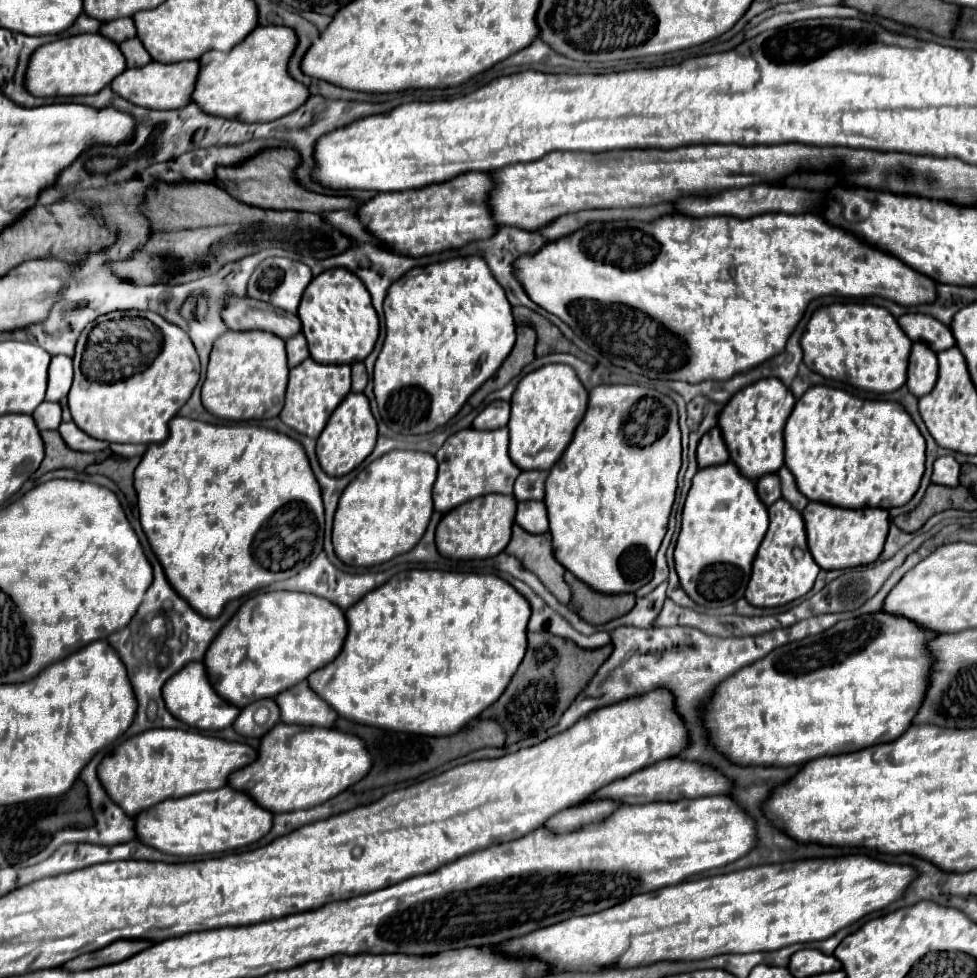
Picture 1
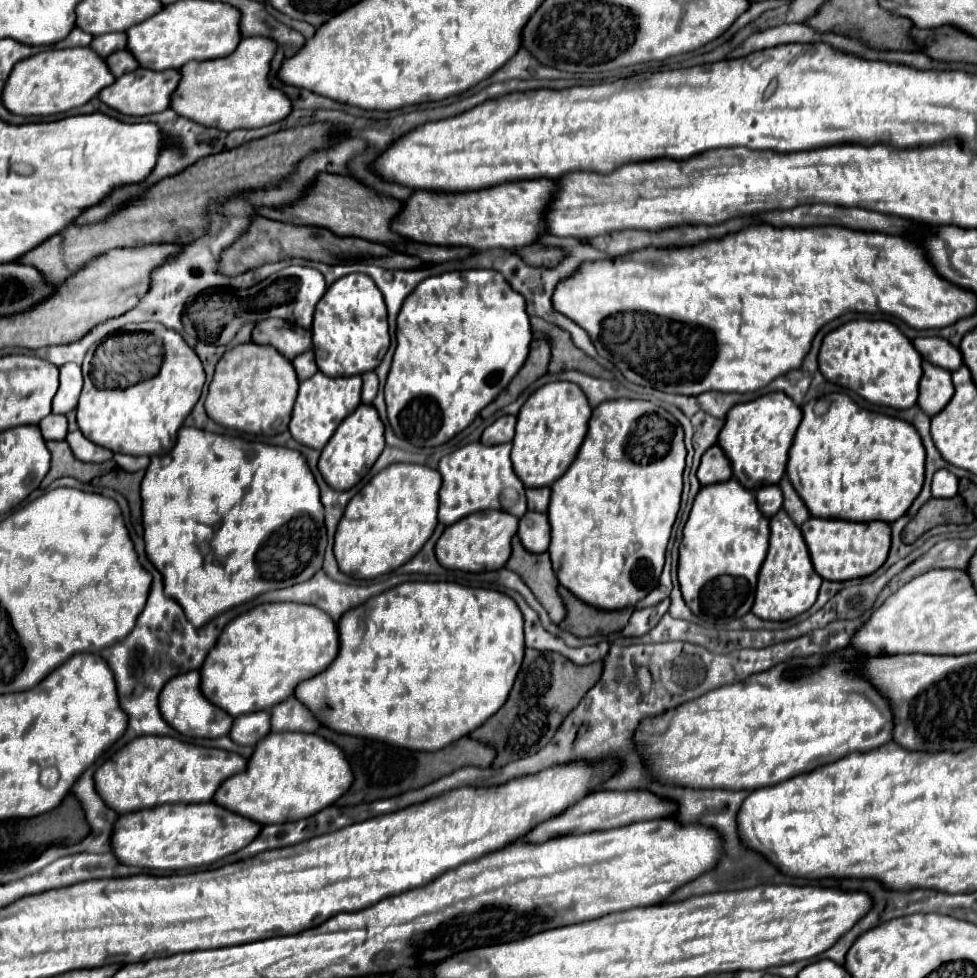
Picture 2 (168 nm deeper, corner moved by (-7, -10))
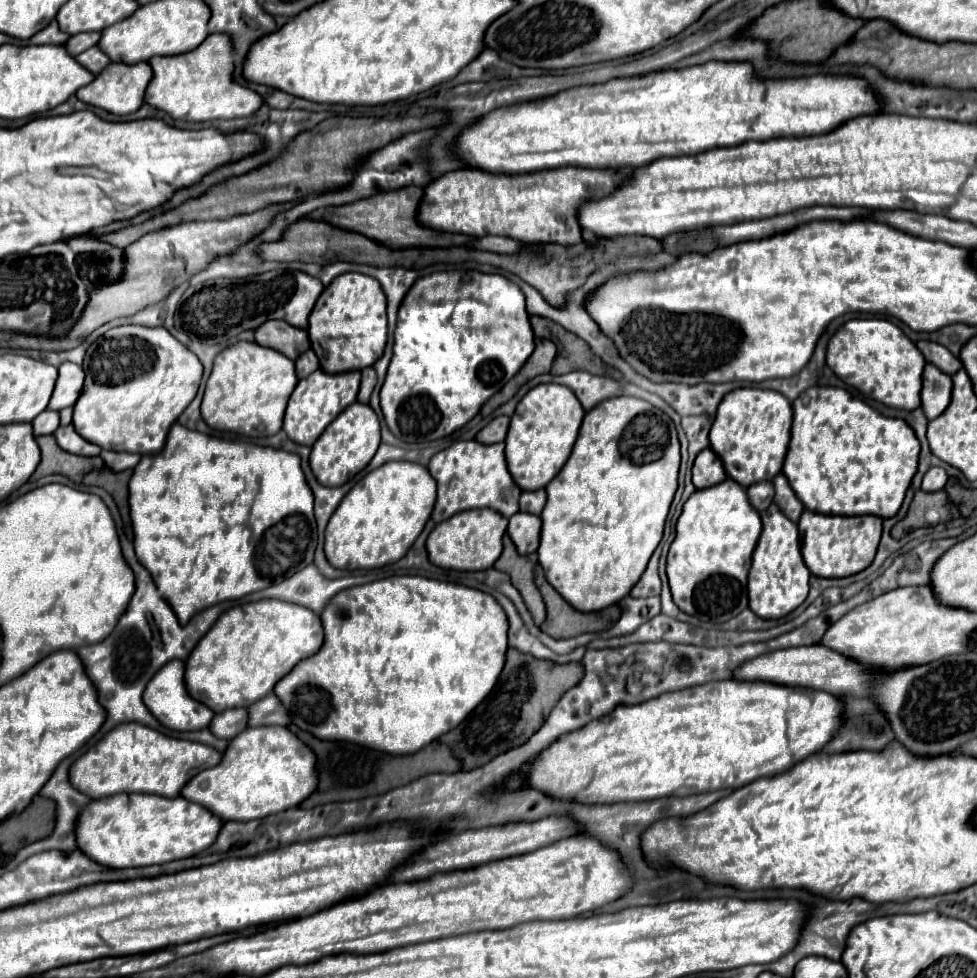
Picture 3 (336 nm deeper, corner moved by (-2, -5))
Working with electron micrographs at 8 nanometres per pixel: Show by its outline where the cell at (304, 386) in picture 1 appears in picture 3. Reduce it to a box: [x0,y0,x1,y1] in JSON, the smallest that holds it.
[283,370,361,446]

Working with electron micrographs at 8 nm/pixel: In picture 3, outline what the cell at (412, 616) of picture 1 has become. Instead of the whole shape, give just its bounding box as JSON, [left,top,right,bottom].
[273,576,507,754]

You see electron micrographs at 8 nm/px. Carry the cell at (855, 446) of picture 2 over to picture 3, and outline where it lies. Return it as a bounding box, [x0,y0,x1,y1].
[783,386,919,518]

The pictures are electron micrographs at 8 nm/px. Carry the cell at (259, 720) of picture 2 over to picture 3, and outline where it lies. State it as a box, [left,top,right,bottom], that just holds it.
[209,708,247,740]

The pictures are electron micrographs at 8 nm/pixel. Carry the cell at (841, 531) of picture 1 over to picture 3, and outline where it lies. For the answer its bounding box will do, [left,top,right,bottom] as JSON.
[799,510,881,578]

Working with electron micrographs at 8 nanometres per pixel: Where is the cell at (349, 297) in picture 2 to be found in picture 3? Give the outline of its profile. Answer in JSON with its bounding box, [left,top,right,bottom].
[307,272,387,374]

